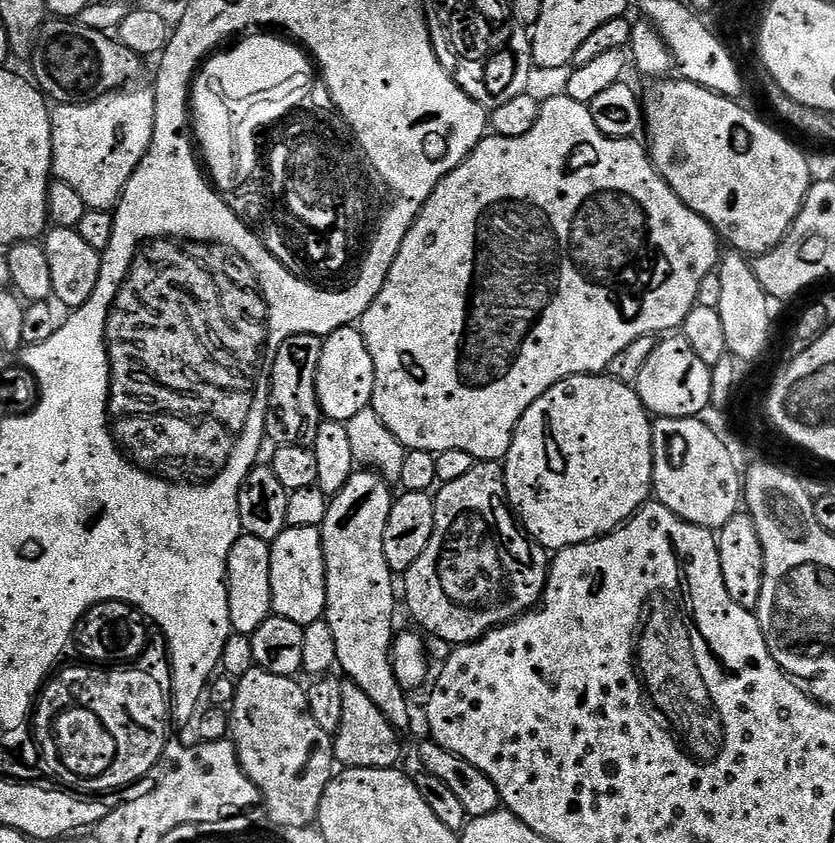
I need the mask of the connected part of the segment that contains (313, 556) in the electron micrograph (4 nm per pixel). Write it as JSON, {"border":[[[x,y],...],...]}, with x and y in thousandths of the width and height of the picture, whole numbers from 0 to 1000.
{"border":[[[344,625],[331,641],[325,642],[323,657],[323,700],[326,701],[326,725],[338,733],[347,733],[347,738],[357,738],[365,743],[384,734],[390,719],[390,667],[386,652],[386,638],[382,625],[352,626]]]}

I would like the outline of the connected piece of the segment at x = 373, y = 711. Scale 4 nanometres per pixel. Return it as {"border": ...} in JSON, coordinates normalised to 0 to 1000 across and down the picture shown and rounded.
{"border":[[[420,809],[410,810],[410,861],[400,870],[400,902],[412,911],[472,911],[479,902],[479,873],[477,865]]]}

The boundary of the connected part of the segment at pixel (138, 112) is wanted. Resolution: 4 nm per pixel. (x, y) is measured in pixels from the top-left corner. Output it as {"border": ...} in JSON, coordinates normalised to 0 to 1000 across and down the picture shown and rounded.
{"border":[[[153,108],[135,109],[105,123],[67,123],[62,128],[62,208],[79,216],[79,221],[86,222],[98,234],[102,248],[138,248],[157,219],[158,208],[171,192],[177,174],[182,172],[189,146],[186,108]]]}

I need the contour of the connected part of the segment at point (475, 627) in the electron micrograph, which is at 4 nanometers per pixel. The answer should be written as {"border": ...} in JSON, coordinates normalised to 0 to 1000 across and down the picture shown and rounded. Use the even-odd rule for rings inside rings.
{"border":[[[592,546],[571,548],[563,562],[549,567],[549,572],[531,575],[520,592],[520,633],[505,662],[483,680],[481,707],[489,711],[490,728],[504,740],[502,744],[511,753],[529,757],[544,766],[564,764],[592,745],[622,735],[650,713],[659,655],[641,644],[620,620],[608,597],[602,549]]]}

